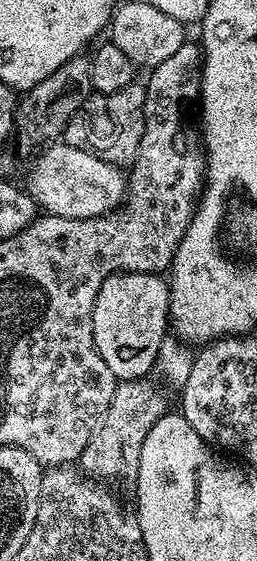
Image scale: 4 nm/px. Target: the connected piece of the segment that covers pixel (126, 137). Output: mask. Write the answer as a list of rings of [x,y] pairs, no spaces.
[[[140,82],[119,89],[119,93],[107,93],[89,96],[89,99],[77,110],[75,117],[65,127],[64,142],[75,145],[103,161],[113,163],[119,168],[132,164],[137,155],[139,141],[145,128],[145,88]]]

